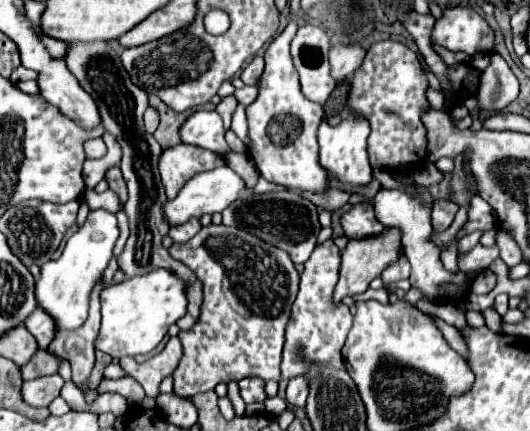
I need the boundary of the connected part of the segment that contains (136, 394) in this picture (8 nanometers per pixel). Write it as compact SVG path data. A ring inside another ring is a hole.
M123 376L123 378L119 378L119 380L101 378L97 392L99 392L99 394L103 394L103 392L117 392L117 394L121 394L121 396L125 396L126 399L133 400L138 404L145 398L145 392L142 386L131 376Z

